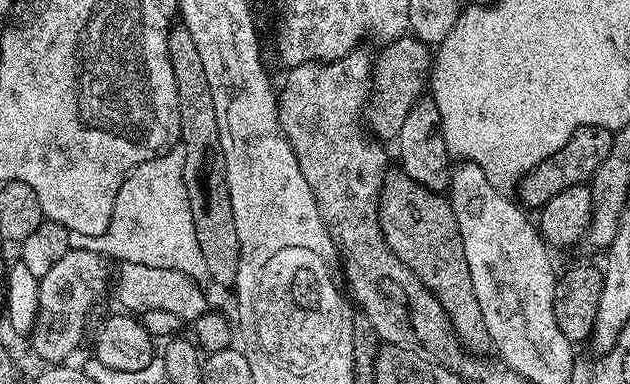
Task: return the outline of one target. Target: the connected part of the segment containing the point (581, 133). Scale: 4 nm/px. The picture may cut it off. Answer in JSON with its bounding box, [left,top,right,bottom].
[517,125,613,209]

